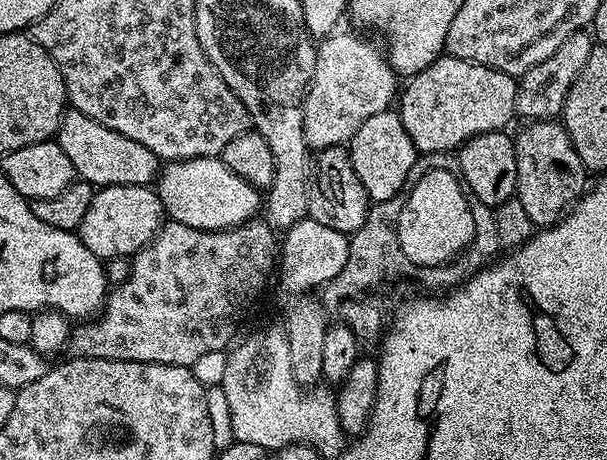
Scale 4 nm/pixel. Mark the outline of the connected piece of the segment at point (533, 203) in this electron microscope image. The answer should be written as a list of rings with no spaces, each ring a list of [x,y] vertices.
[[[561,121],[530,122],[523,126],[526,127],[519,134],[516,134],[514,138],[514,151],[516,152],[516,197],[520,204],[524,204],[524,212],[528,212],[528,220],[532,220],[535,227],[545,228],[553,226],[582,197],[588,186],[588,181],[586,182],[588,171],[580,160],[580,156],[576,156],[576,148],[572,148],[572,140]]]

